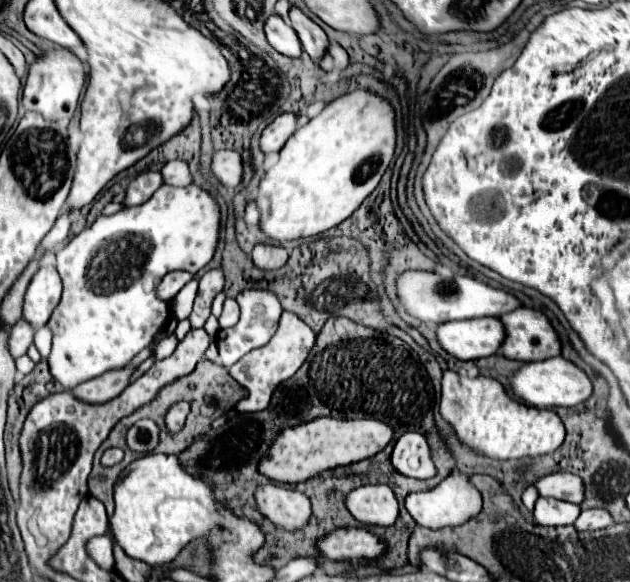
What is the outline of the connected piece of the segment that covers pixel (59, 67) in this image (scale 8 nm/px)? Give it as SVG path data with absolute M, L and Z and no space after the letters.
M53 48L29 68L21 104L27 112L37 112L49 122L69 122L77 110L83 82L85 66L81 64L81 60L71 50Z

